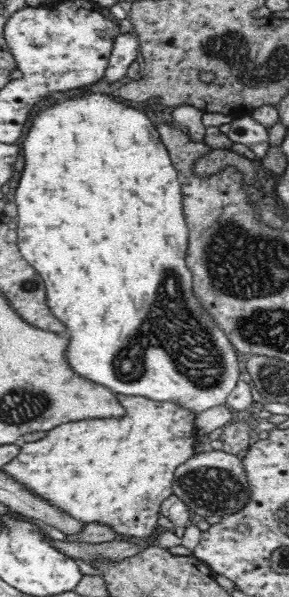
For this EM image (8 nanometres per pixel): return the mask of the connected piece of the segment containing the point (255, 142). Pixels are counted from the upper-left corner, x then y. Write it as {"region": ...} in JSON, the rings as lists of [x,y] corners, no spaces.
{"region":[[[250,115],[234,117],[228,132],[228,137],[234,142],[245,144],[262,160],[269,150],[267,128],[261,126]]]}

